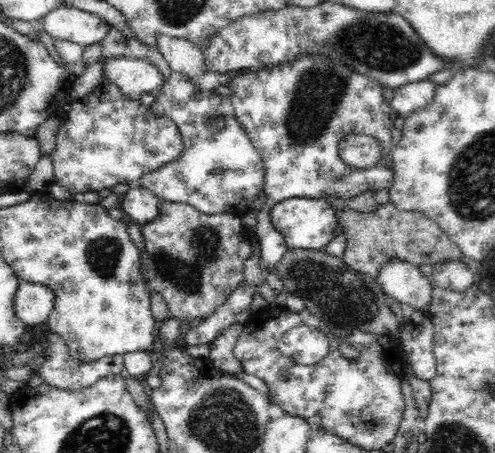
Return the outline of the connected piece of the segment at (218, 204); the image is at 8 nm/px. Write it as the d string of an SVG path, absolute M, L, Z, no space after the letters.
M171 72L149 108L156 114L173 118L184 137L184 152L177 161L157 171L146 173L135 181L159 199L187 204L201 213L230 213L241 216L264 191L265 166L247 130L239 123L232 99L199 91L188 74Z

